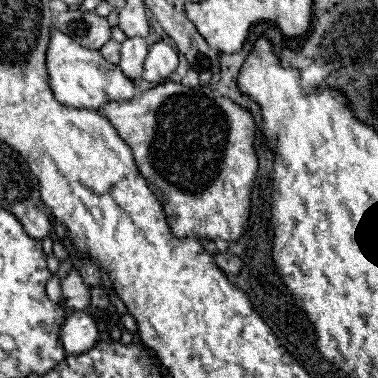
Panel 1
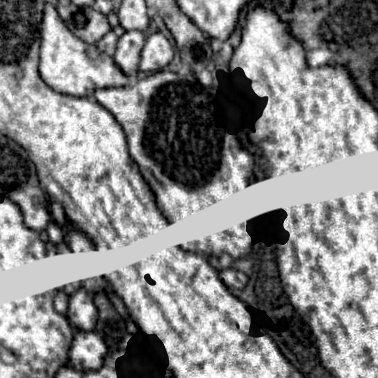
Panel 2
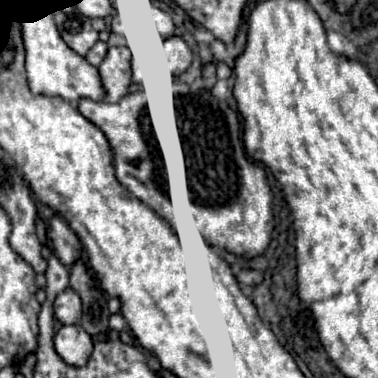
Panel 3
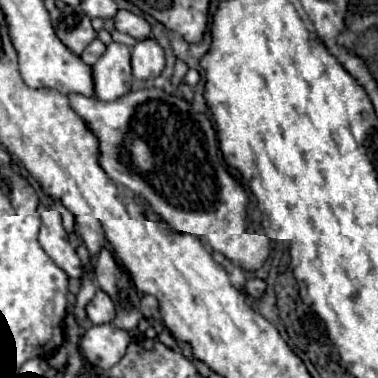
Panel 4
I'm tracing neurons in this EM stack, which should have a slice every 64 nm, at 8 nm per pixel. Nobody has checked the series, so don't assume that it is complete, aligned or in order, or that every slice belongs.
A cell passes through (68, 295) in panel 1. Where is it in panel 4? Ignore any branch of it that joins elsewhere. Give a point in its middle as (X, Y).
(100, 311)

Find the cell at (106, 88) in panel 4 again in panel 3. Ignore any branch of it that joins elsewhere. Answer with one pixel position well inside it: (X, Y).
(115, 73)

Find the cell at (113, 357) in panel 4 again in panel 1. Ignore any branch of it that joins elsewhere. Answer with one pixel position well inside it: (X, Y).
(79, 334)

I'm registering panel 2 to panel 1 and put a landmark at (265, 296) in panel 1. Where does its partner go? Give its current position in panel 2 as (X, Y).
(268, 305)

